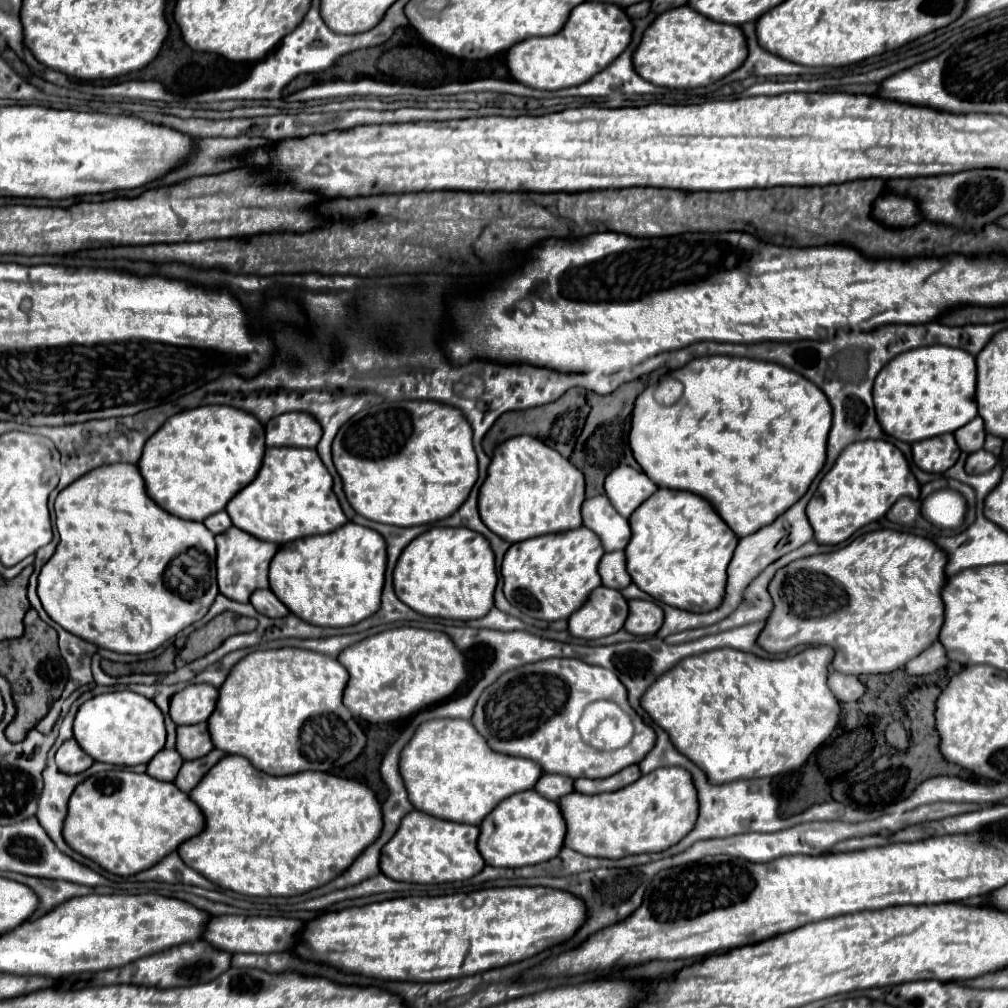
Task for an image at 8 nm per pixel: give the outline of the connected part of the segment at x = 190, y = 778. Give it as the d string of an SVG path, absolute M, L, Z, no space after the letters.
M212 750L210 754L206 754L204 758L198 758L198 760L190 760L190 762L184 762L182 764L182 770L178 772L174 784L184 790L184 792L190 792L192 788L196 788L196 784L204 778L204 774L224 758L226 754L222 750Z

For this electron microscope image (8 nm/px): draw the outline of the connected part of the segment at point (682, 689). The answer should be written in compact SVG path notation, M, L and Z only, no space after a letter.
M830 646L806 648L782 660L760 658L734 648L718 648L684 658L662 674L642 696L642 708L668 732L672 744L706 772L710 782L724 784L742 778L776 776L800 768L828 740L840 720L842 706L826 684L832 658L834 650Z

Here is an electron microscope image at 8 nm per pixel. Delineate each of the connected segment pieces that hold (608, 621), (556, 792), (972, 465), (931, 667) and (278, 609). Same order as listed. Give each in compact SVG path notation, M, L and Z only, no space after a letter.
M596 588L588 602L568 620L568 630L576 638L596 640L618 632L628 616L626 598L612 588Z
M544 774L536 784L536 792L550 800L560 800L574 792L574 780L562 774Z
M978 450L978 452L972 452L966 460L966 472L970 474L984 474L988 470L992 470L996 466L998 458L988 452L988 450Z
M940 642L932 644L928 650L924 650L918 658L914 658L910 664L906 664L908 674L932 674L940 668L946 668L948 658L946 658L946 650Z
M256 590L254 594L252 594L252 598L250 598L250 602L252 602L252 606L260 612L260 614L264 614L264 616L268 616L268 618L284 618L286 614L290 614L290 610L274 596L274 592L272 590Z

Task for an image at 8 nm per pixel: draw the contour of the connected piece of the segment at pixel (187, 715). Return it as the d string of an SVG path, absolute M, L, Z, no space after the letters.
M190 684L170 700L170 718L180 724L206 722L218 702L218 690L210 684Z

